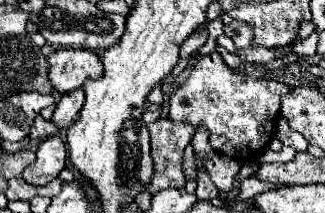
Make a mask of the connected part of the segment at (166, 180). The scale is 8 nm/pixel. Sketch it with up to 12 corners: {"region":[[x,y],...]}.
{"region":[[149,123],[155,173],[149,195],[185,187],[183,151],[195,135],[187,123]]}

